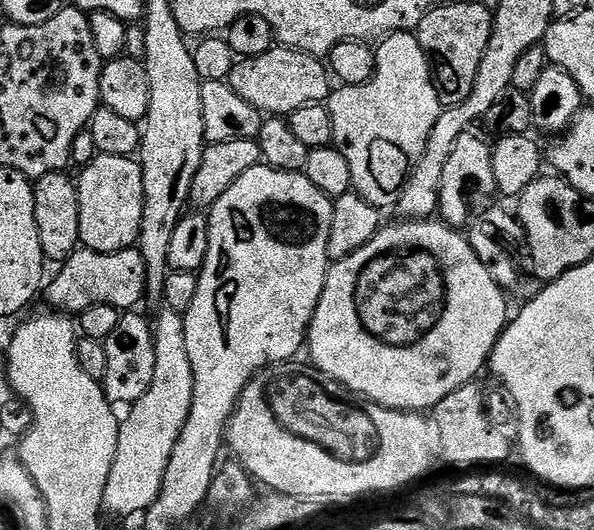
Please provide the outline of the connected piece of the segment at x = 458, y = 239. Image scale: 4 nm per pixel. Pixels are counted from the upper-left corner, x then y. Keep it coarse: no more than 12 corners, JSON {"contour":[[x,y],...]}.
{"contour":[[439,219],[335,262],[311,364],[388,409],[485,372],[505,290]]}

